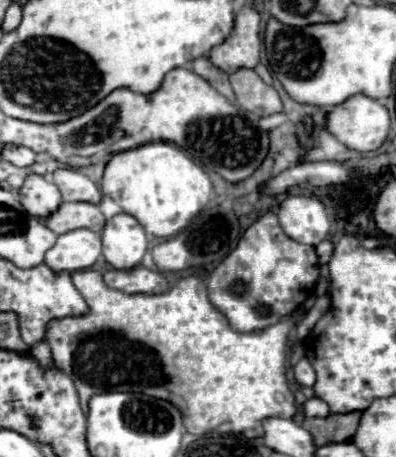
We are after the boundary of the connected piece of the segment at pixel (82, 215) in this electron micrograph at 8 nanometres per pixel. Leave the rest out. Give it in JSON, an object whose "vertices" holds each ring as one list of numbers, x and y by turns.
{"vertices":[[63,202,53,214,45,218,45,226,51,228,55,234,65,234,77,228,91,228,95,232,101,232,103,224,105,216,95,204]]}

